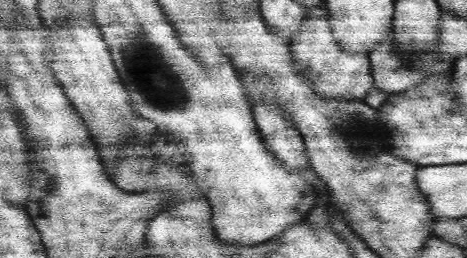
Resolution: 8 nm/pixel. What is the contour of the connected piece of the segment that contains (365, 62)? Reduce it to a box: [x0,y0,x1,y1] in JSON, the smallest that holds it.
[289,17,374,101]

